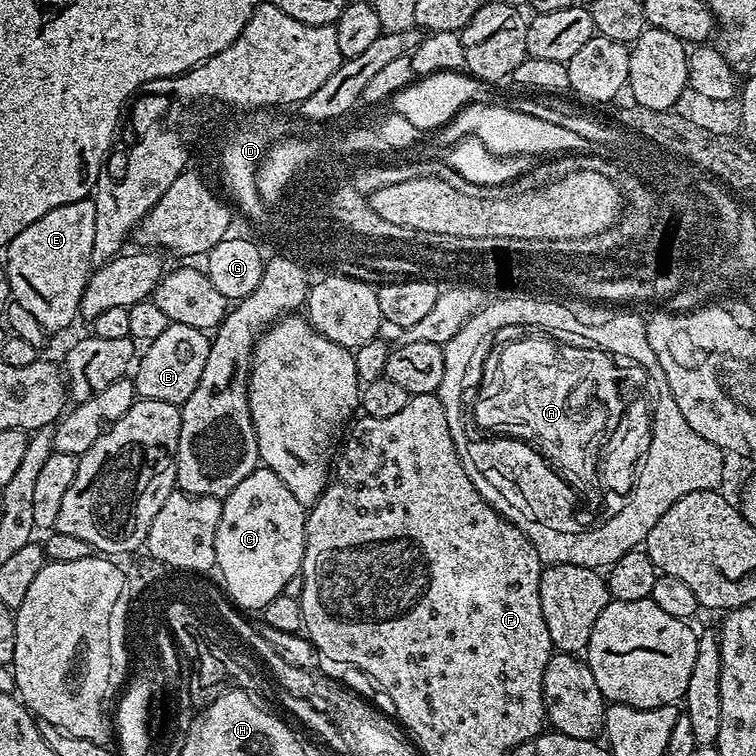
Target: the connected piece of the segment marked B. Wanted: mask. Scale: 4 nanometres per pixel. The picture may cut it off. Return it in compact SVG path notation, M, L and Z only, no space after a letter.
M169 323L168 329L161 336L146 345L135 365L134 383L137 397L154 402L170 402L177 406L184 404L186 398L194 394L194 386L198 386L202 378L211 345L209 333L205 329Z

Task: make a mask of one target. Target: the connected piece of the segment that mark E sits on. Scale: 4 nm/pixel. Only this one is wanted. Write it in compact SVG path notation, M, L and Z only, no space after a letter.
M91 198L70 202L42 214L38 222L30 222L22 234L18 234L9 242L3 253L3 268L8 275L12 299L30 310L34 318L44 327L45 333L60 332L63 328L71 326L80 316L80 303L82 294L86 290L88 277L94 271L92 251L94 250L94 202Z

